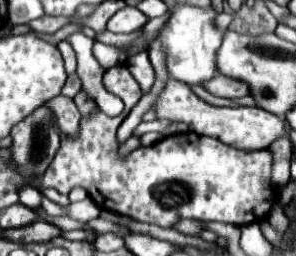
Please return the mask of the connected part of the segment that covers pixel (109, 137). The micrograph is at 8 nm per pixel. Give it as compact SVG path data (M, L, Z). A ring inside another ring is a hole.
M127 65L109 67L103 73L103 85L109 93L123 101L123 112L109 117L95 109L89 117L83 117L77 135L61 137L59 151L55 153L51 165L41 177L29 183L31 187L53 187L67 195L79 185L87 189L89 197L101 209L161 227L173 227L177 219L247 225L269 217L269 211L273 209L273 191L265 187L265 179L271 175L271 153L267 149L241 151L213 137L177 133L121 157L117 129L143 93Z

